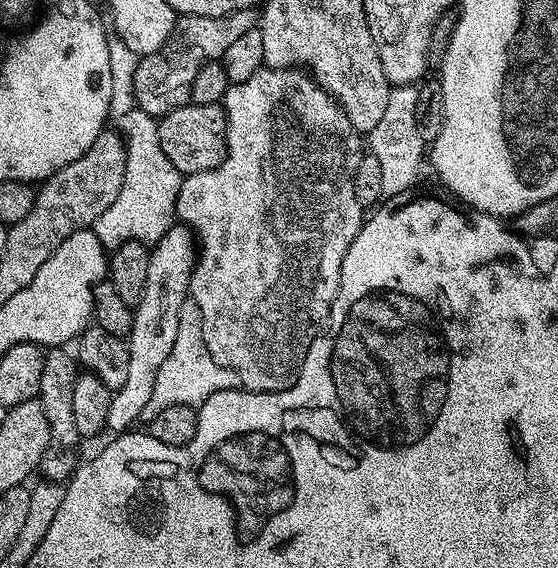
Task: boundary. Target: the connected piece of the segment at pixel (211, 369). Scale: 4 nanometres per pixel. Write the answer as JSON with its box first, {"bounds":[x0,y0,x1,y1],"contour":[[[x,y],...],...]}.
{"bounds":[142,298,232,421],"contour":[[[186,298],[180,305],[180,329],[176,329],[176,342],[172,344],[172,353],[164,360],[164,365],[156,373],[156,389],[152,389],[152,397],[144,409],[142,419],[149,421],[156,417],[156,413],[168,409],[168,405],[188,405],[197,408],[205,399],[212,397],[217,391],[229,391],[232,387],[232,376],[220,365],[212,361],[208,349],[204,345],[204,333],[202,332],[202,318],[200,317],[200,305],[196,305],[191,298]]]}

